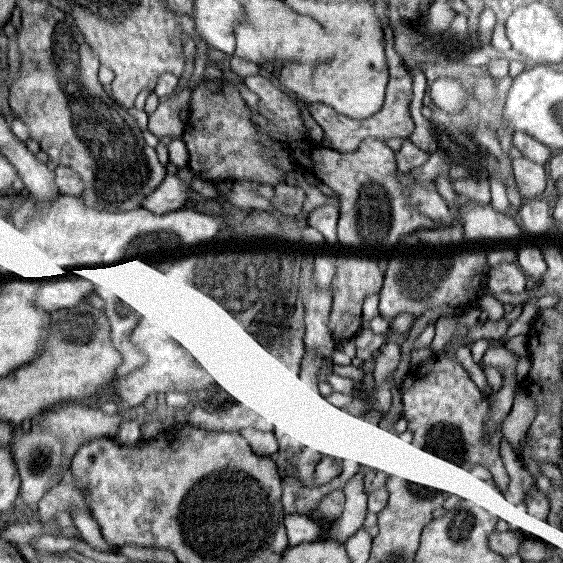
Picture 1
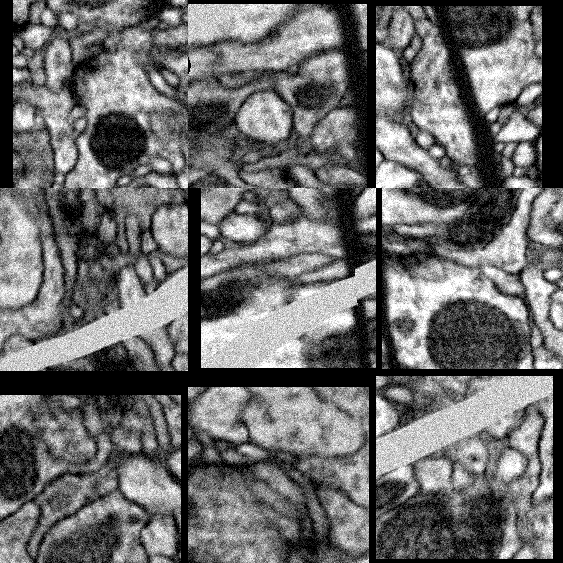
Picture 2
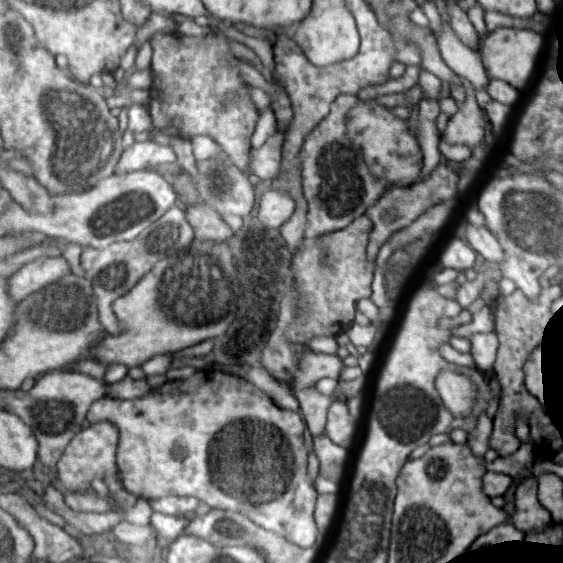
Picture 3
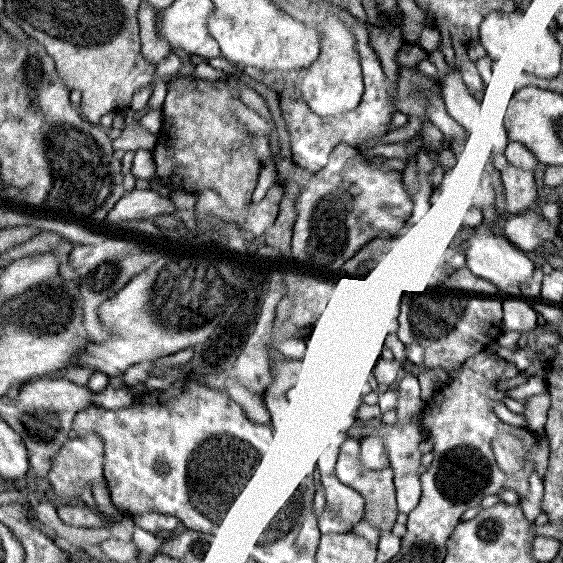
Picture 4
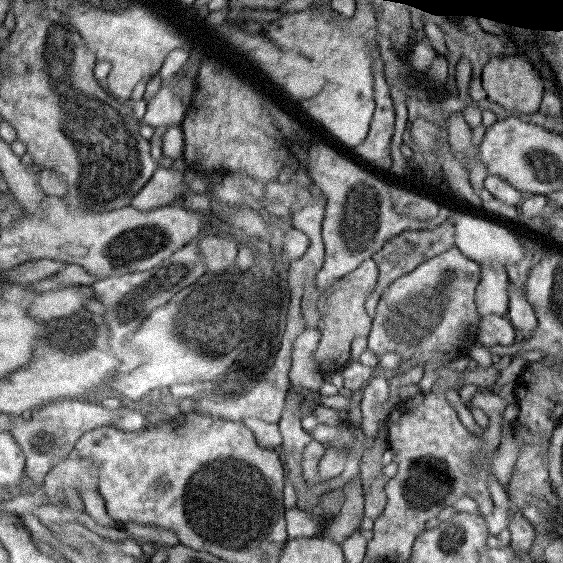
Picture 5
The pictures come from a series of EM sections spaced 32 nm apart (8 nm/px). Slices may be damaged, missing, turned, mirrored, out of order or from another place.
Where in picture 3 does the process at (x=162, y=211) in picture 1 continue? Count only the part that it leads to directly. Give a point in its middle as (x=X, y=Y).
(x=144, y=154)

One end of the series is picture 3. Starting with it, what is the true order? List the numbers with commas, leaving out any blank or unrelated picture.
3, 4, 2, 5, 1

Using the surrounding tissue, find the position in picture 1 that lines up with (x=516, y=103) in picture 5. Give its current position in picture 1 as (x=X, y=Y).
(x=542, y=51)

